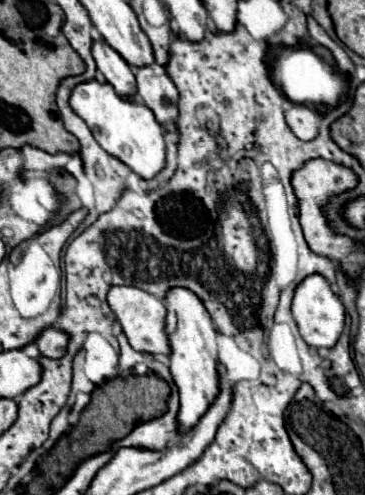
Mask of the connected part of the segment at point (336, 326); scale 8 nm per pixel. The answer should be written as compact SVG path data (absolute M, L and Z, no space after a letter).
M311 275L307 277L297 289L295 289L295 297L293 297L293 317L295 323L299 327L301 337L305 339L305 343L311 349L331 349L341 331L343 331L343 321L345 321L345 309L341 299L331 291L329 283L321 277L321 275Z

